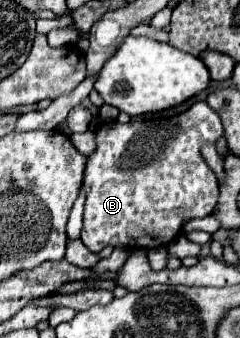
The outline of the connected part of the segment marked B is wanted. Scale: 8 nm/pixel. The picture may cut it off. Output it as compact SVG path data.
M197 101L173 117L101 125L95 133L97 149L87 157L83 177L83 245L93 253L107 245L153 249L171 243L185 221L211 215L219 199L219 185L201 147L221 137L221 117L207 101Z

